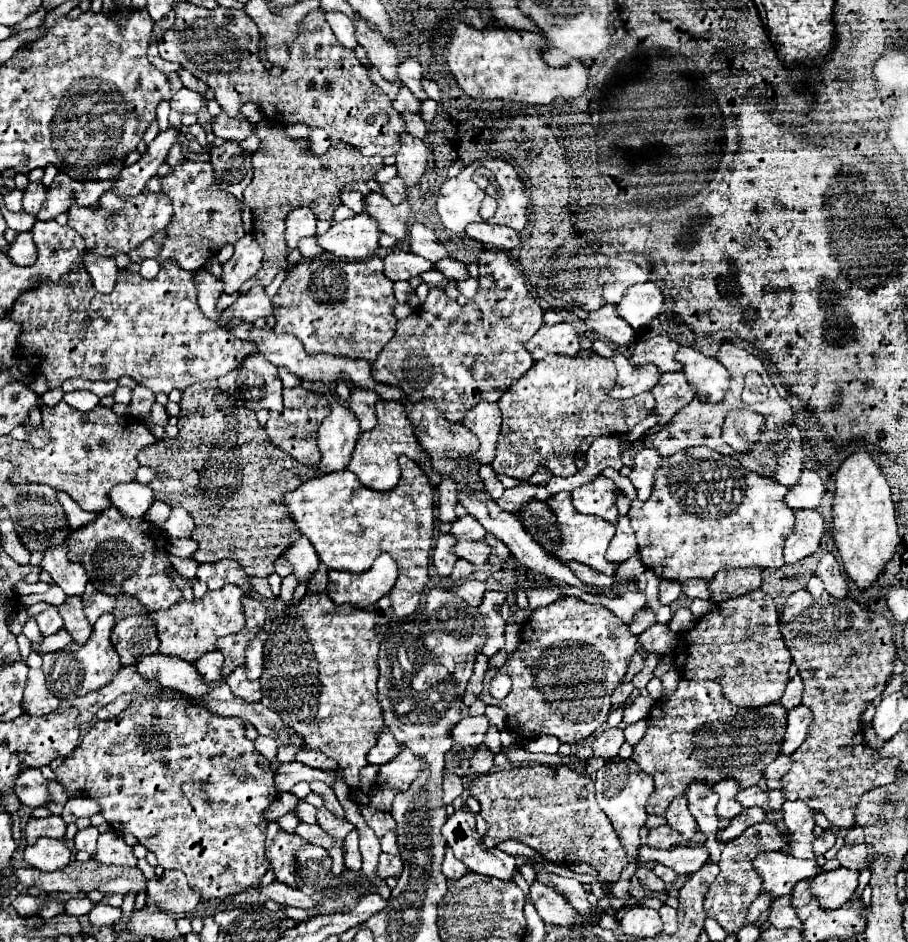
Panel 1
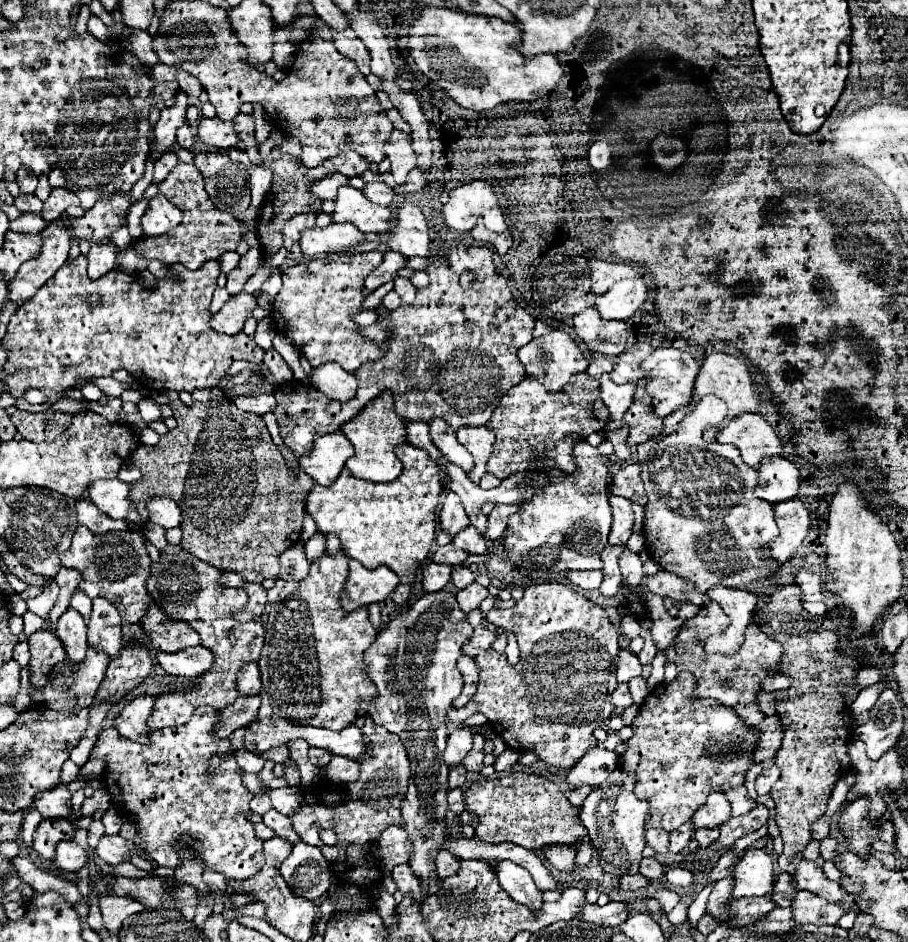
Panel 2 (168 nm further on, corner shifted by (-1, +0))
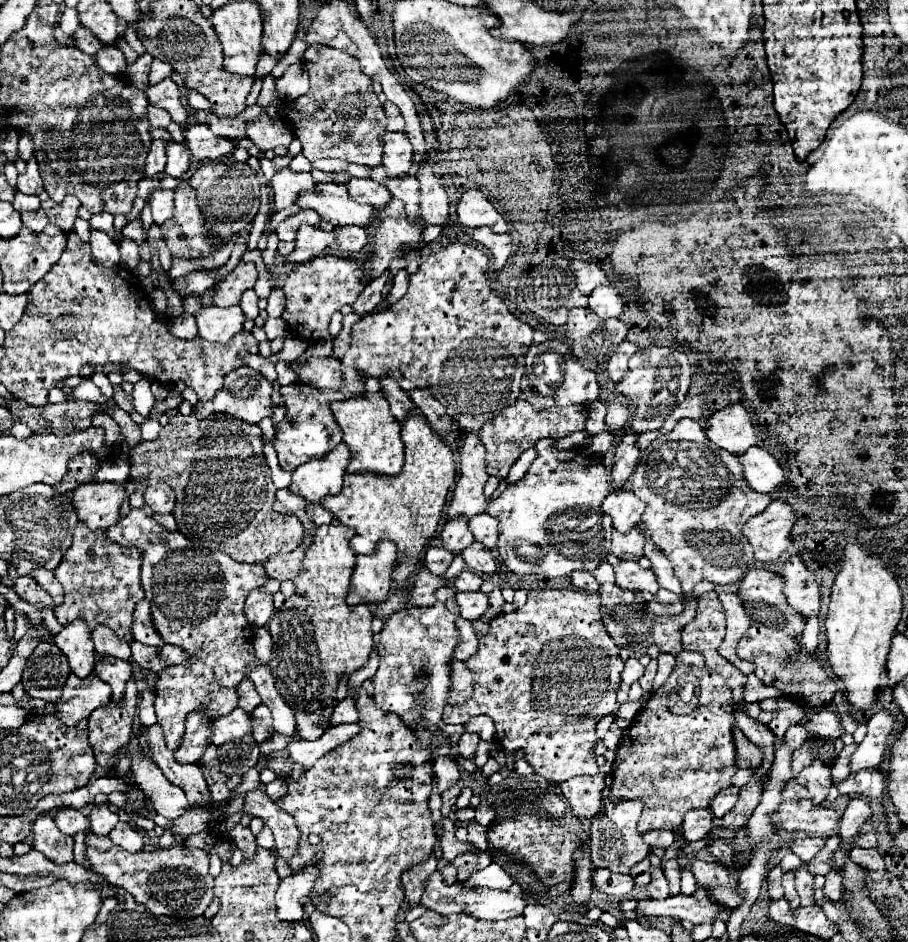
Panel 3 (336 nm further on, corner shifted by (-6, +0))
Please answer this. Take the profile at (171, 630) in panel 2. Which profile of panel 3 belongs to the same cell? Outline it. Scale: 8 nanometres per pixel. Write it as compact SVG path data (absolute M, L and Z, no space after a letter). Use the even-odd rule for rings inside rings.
M141 600L135 606L133 612L133 624L131 624L131 632L133 638L141 644L149 644L149 646L159 646L163 644L161 636L155 632L155 626L151 624L151 610L149 610L149 602Z

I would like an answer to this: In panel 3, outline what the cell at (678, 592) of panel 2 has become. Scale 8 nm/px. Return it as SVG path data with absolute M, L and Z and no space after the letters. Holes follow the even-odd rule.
M619 562L615 566L615 580L627 590L649 590L651 594L659 590L655 574L651 570L643 570L637 562Z

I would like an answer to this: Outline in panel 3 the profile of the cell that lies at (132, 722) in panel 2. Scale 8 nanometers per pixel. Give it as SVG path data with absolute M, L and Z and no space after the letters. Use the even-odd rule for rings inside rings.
M159 724L145 728L145 734L149 736L153 760L167 776L167 780L179 786L187 794L187 800L191 806L207 806L211 802L211 792L207 788L207 782L201 770L195 764L179 764L173 760L175 752L165 746L163 730Z

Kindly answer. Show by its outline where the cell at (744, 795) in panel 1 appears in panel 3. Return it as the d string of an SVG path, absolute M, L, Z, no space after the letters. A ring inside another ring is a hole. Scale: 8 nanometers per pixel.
M729 786L729 788L725 788L725 790L721 790L715 798L713 798L713 802L711 802L711 812L713 812L713 816L715 818L723 818L735 804L735 800L737 800L737 796L739 796L739 788L735 788L735 786Z

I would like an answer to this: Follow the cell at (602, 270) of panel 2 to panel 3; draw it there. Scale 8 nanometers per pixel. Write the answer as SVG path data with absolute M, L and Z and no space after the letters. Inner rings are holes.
M571 260L571 272L575 274L575 286L583 294L591 294L597 286L609 284L610 280L604 275L599 264L589 264L588 261Z

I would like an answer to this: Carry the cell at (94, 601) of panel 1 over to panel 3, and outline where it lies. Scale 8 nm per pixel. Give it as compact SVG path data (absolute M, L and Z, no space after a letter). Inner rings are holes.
M103 656L95 666L95 674L111 686L111 700L119 704L125 696L125 684L131 678L131 662L113 656Z

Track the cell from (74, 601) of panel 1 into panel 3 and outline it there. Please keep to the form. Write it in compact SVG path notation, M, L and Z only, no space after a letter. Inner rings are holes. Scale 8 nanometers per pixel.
M75 620L69 626L65 626L53 638L53 642L67 656L71 672L75 676L87 678L91 674L91 668L95 664L95 650L93 650L93 642L91 642L87 624L83 620Z

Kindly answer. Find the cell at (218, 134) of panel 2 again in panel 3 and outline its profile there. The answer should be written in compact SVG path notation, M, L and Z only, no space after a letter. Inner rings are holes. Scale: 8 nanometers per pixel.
M193 124L183 132L185 146L189 146L195 160L217 160L233 152L233 142L221 136L215 136L207 124Z

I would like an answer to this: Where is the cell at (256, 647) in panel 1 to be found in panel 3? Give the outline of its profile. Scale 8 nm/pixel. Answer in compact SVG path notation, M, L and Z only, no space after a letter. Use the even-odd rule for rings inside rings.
M243 680L237 686L237 696L239 696L239 708L245 710L247 714L251 714L261 704L259 694L255 692L255 688L253 688L253 684L249 680Z

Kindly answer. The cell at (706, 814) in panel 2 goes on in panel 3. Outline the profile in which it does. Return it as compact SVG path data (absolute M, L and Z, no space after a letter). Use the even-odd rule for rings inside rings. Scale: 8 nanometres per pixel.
M691 810L683 818L683 836L687 842L695 842L701 838L707 838L707 834L713 828L711 810Z

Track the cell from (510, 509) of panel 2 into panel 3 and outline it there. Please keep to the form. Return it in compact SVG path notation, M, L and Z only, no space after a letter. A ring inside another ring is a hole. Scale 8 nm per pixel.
M485 512L479 516L473 516L469 520L469 530L473 532L475 542L483 544L483 548L491 550L495 548L495 540L497 540L497 524L493 516L487 516Z

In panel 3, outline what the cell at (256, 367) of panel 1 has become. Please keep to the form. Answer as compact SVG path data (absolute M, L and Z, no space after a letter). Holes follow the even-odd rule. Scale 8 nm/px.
M241 366L241 368L233 370L231 374L227 374L225 386L223 386L223 390L215 396L215 400L199 400L197 404L193 404L193 414L197 416L197 420L205 420L205 418L209 418L209 416L213 416L213 414L225 414L225 416L243 420L243 422L247 422L247 424L259 424L265 416L271 416L271 414L273 414L271 392L273 392L271 382L267 382L259 372L255 372L255 370L247 368L247 366ZM211 402L213 402L215 410L211 410Z

